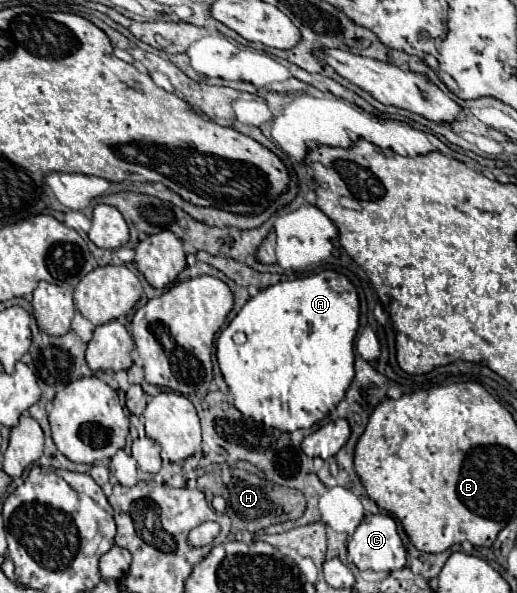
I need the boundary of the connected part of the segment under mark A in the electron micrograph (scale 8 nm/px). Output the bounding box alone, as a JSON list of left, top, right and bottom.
[216,270,358,432]

